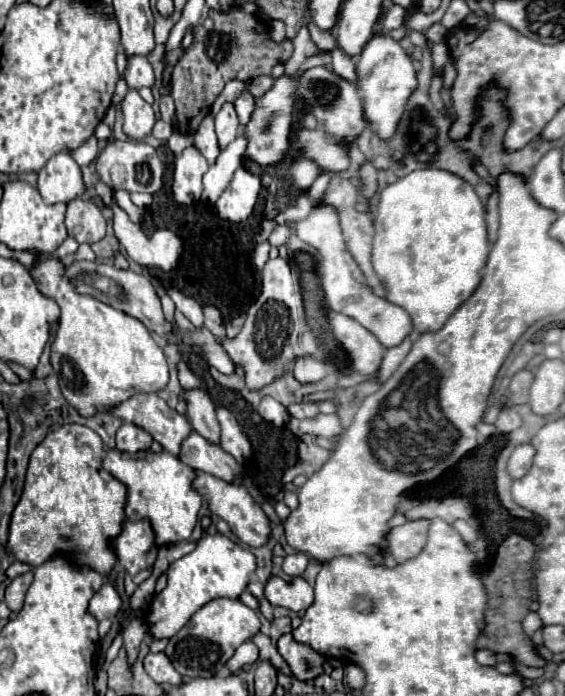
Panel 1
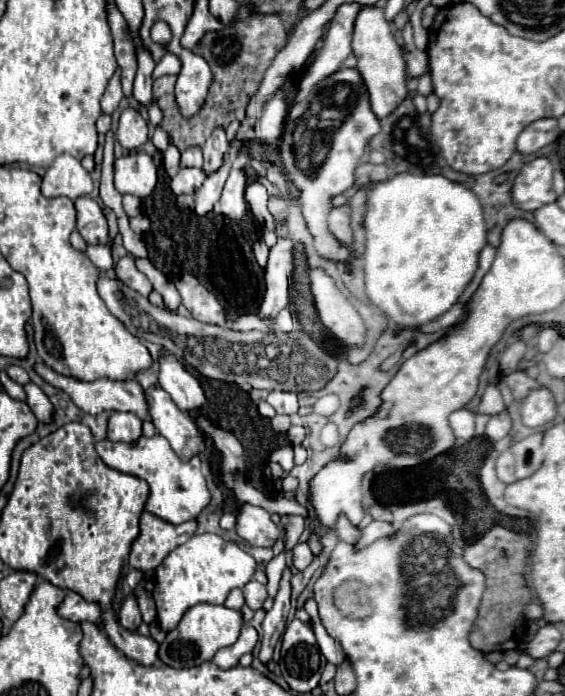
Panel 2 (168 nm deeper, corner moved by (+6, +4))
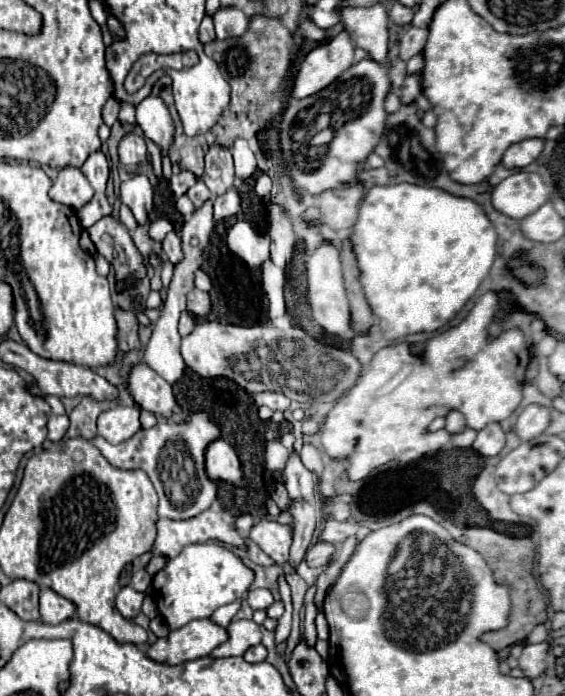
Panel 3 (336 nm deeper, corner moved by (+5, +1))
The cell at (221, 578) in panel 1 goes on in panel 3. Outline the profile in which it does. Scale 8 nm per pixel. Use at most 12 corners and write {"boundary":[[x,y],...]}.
{"boundary":[[218,542],[188,544],[154,576],[170,630],[244,598],[254,582]]}

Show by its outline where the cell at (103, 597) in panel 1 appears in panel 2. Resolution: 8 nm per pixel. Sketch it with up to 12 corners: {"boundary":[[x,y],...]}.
{"boundary":[[73,591],[57,607],[69,621],[97,623],[101,607]]}

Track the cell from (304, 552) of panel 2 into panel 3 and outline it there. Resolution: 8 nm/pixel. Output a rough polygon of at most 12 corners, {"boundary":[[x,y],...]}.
{"boundary":[[314,544],[306,552],[310,568],[326,566],[332,546]]}

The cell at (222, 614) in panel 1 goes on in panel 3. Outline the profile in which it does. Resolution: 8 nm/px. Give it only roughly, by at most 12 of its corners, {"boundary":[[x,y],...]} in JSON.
{"boundary":[[210,618],[158,638],[146,654],[162,664],[210,656],[228,630]]}

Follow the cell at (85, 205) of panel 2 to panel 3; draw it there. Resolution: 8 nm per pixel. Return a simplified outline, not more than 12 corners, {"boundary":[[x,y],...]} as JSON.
{"boundary":[[112,216],[88,228],[96,250],[118,282],[144,276],[142,256]]}

